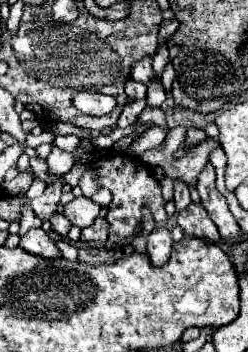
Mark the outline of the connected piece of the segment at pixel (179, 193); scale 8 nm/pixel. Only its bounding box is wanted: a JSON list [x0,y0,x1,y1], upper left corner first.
[173,179,191,211]

